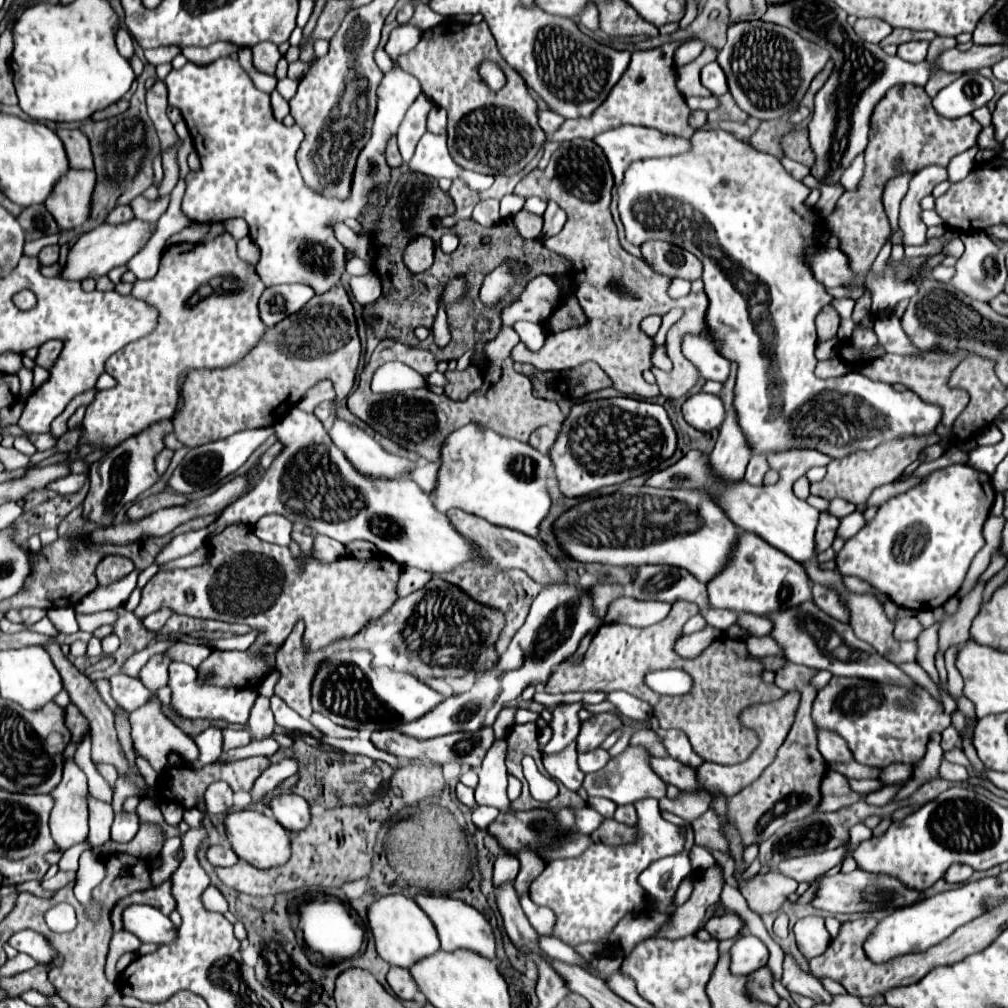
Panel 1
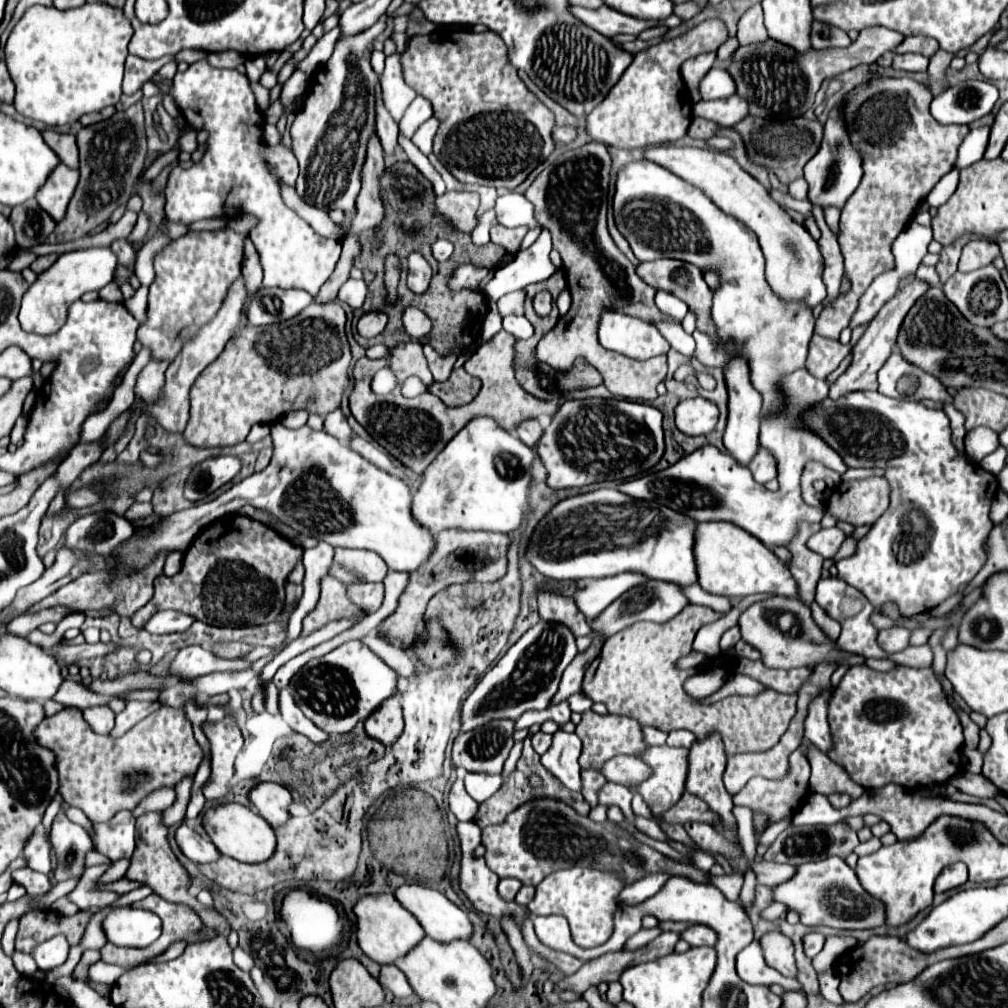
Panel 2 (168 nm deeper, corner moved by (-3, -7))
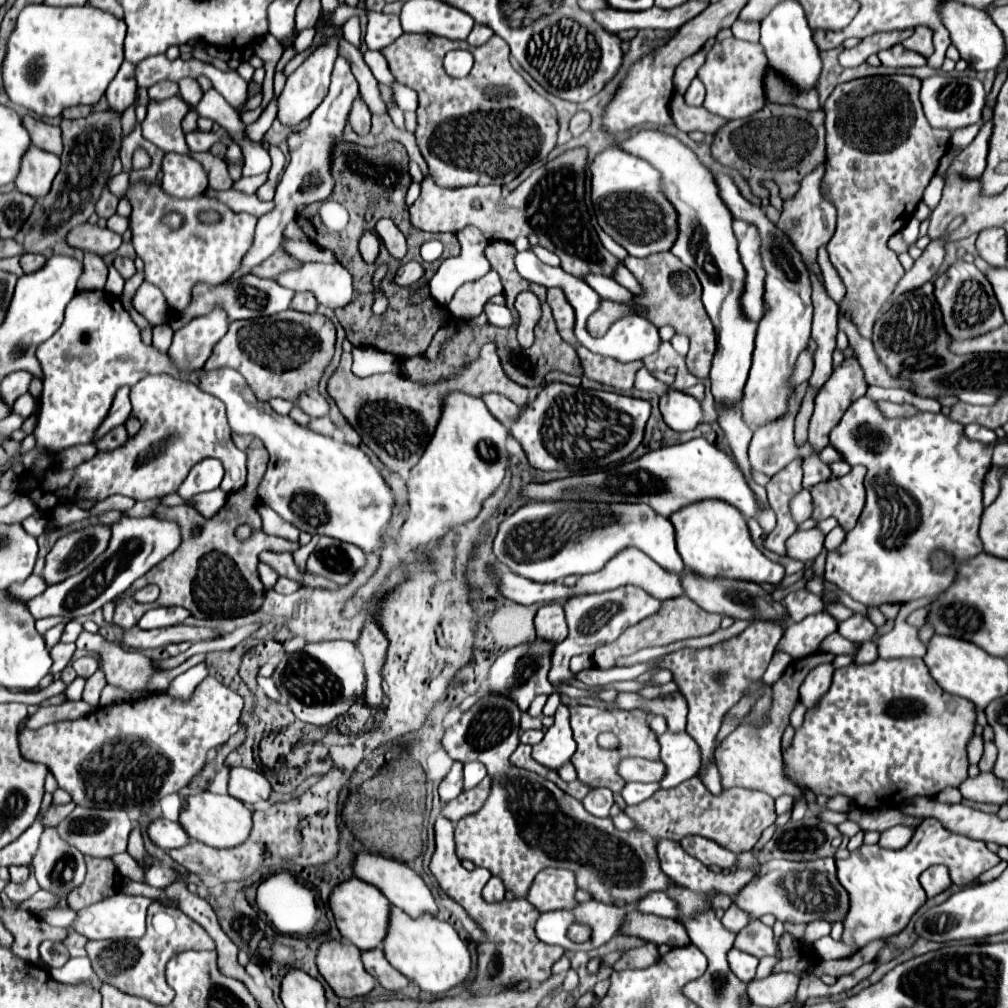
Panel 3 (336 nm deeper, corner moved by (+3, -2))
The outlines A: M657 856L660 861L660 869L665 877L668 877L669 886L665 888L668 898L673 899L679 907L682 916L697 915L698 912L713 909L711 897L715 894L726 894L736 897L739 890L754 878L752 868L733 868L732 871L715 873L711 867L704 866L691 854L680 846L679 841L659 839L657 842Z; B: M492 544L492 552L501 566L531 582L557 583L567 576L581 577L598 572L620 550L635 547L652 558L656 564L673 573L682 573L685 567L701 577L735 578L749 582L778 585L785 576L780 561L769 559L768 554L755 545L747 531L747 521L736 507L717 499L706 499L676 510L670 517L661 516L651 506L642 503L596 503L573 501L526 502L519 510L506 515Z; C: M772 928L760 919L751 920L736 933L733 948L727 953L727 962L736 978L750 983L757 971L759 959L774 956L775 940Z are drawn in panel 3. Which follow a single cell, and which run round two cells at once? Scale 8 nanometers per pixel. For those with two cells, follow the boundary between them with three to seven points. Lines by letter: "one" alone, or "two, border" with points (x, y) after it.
A: one
B: two, border (668, 517), (667, 519), (673, 526), (675, 546), (684, 567)
C: two, border (733, 948), (736, 947), (746, 951), (758, 959)

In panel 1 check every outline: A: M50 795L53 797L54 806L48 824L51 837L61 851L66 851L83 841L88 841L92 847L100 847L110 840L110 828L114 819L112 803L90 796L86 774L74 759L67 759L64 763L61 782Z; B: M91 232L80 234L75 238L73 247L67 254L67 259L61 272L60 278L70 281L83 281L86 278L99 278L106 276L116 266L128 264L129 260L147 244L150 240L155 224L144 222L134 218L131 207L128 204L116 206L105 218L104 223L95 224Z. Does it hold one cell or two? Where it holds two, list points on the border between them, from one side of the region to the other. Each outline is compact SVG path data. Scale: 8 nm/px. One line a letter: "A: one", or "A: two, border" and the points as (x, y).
A: two, border (88, 793), (85, 796), (87, 804), (87, 840)
B: two, border (133, 218), (120, 224), (104, 223)

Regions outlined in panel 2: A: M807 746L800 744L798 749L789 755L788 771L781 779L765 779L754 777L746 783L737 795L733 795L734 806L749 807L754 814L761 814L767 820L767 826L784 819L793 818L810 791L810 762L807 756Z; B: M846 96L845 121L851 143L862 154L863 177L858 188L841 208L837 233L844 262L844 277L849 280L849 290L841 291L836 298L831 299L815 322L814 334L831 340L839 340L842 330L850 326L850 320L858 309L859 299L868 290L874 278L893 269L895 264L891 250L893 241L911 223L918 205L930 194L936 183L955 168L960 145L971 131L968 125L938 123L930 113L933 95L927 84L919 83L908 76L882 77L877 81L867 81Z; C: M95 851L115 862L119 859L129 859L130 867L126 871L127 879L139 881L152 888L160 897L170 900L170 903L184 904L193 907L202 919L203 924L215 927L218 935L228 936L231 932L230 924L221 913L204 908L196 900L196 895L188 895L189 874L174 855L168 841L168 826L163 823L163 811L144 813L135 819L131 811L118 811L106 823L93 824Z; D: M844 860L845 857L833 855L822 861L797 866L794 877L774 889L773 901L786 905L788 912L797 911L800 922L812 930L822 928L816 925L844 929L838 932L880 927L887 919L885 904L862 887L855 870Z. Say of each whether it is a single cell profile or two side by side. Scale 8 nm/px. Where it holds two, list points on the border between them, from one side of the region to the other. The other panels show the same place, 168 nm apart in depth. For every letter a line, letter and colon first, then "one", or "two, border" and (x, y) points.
A: one
B: one
C: two, border (136, 819), (134, 821), (134, 849), (129, 859)
D: one

